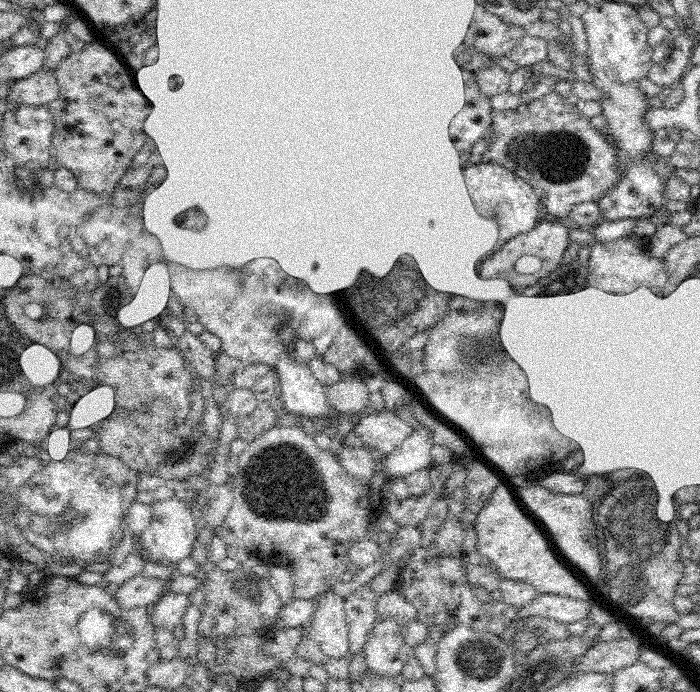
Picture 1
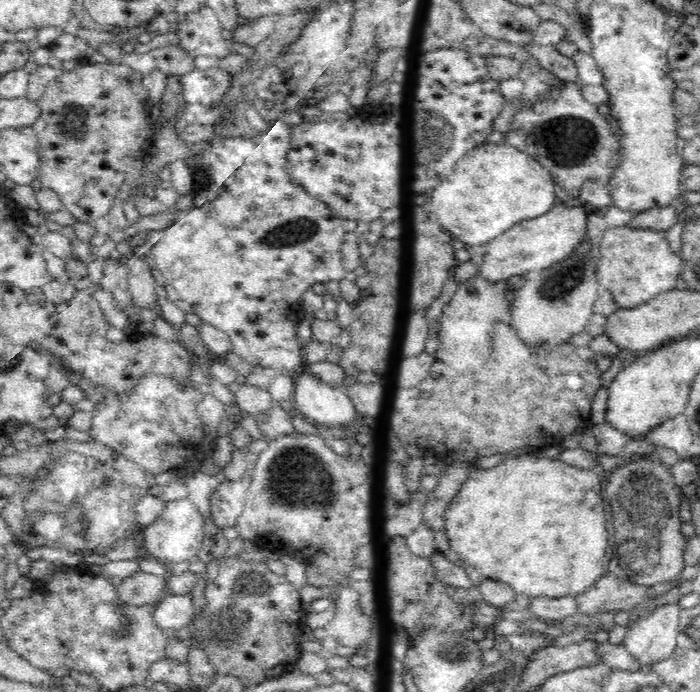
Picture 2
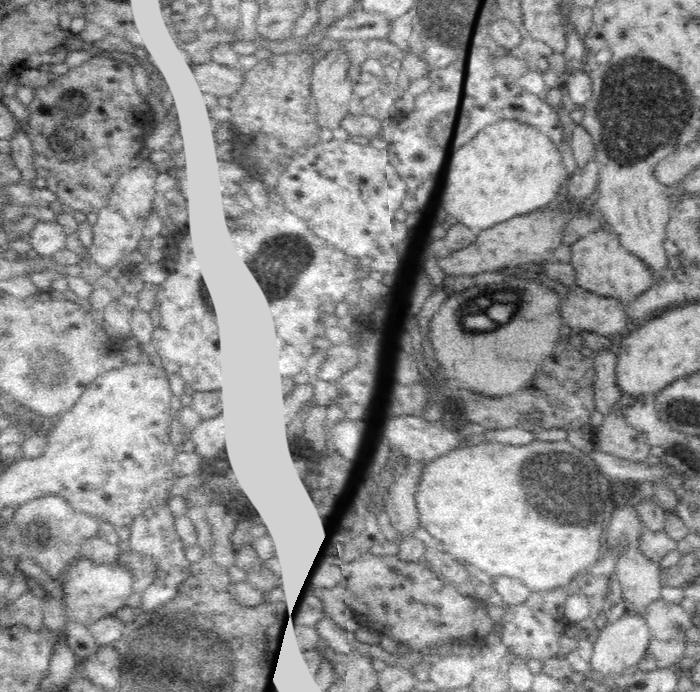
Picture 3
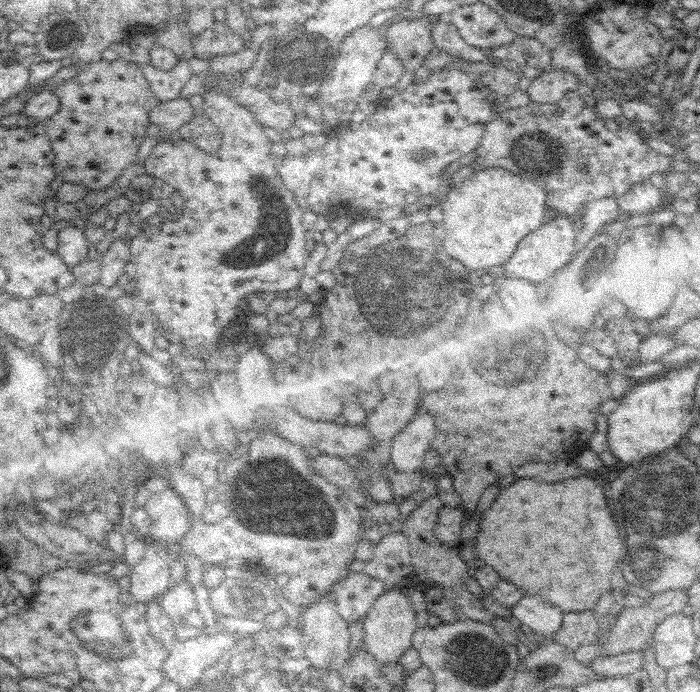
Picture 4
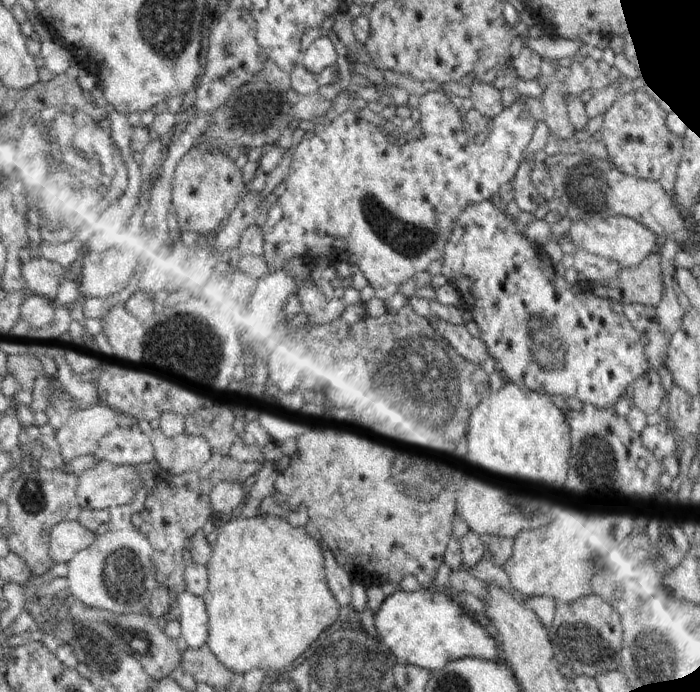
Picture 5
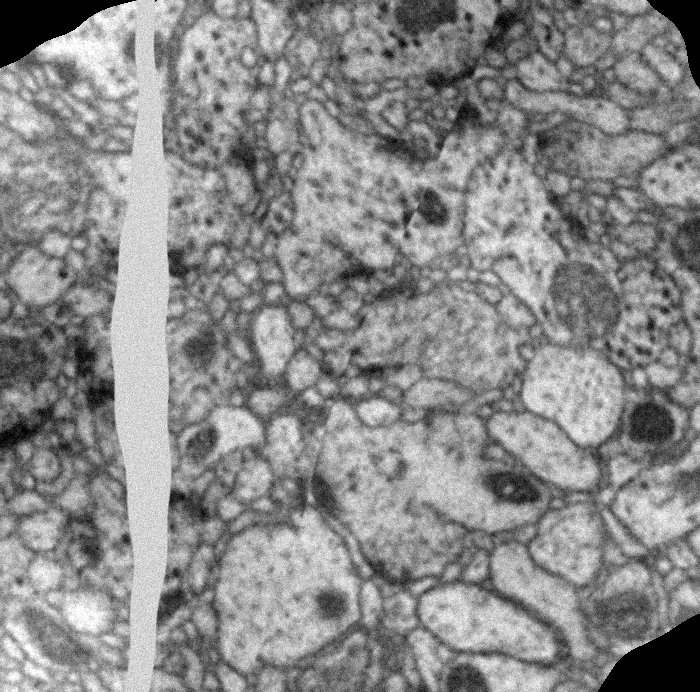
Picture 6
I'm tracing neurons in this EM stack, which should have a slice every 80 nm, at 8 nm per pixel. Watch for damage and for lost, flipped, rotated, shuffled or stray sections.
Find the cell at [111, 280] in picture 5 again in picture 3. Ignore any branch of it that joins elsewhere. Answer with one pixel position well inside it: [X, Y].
[93, 592]

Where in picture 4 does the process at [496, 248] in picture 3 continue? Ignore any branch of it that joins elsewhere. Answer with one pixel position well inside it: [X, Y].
[542, 255]

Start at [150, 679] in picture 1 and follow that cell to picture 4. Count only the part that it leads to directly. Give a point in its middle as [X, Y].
[187, 662]

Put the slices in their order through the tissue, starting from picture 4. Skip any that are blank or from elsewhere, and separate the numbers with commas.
4, 5, 1, 2, 6, 3

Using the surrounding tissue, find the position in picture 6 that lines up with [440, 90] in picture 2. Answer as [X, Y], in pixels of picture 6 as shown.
[636, 301]

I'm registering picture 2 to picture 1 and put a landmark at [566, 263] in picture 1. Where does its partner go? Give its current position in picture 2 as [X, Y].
[583, 247]

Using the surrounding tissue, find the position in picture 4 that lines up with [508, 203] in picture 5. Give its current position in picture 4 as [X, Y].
[281, 133]

